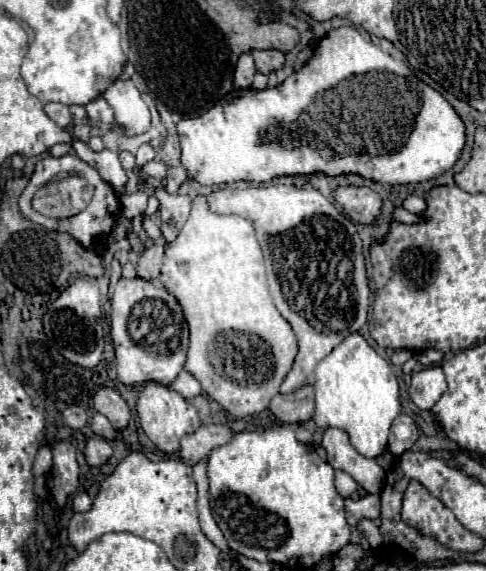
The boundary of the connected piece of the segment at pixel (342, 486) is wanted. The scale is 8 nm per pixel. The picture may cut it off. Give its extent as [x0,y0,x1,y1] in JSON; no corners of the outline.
[334,470,358,498]

